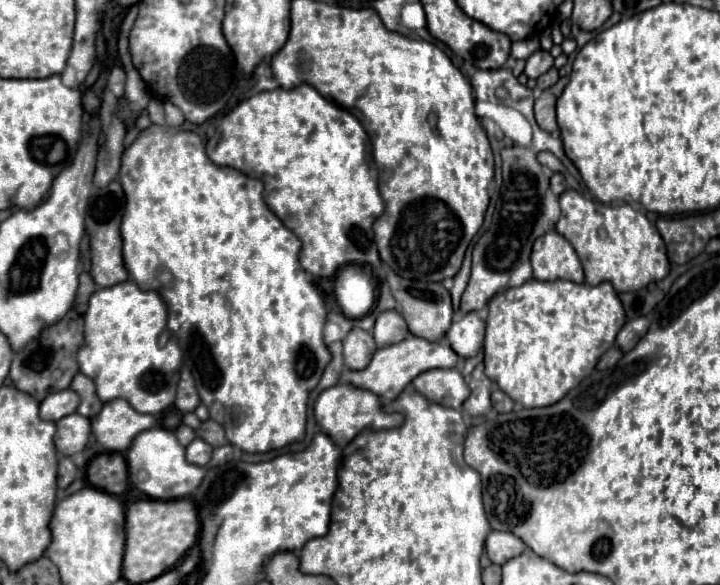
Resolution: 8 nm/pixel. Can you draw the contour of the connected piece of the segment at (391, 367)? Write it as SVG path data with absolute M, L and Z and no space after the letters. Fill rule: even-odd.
M407 336L403 342L379 348L373 354L367 368L343 372L341 380L351 384L353 388L365 388L365 390L377 394L383 404L389 404L389 400L395 400L405 390L405 386L421 372L427 372L429 368L453 368L457 364L457 360L459 360L459 356L449 348L447 340L429 344L427 340L421 340L417 336Z

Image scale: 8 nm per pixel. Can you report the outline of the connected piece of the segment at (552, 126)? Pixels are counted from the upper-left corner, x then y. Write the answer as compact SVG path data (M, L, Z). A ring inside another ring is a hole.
M559 78L559 82L551 88L547 88L545 92L541 92L541 96L535 102L535 120L537 124L547 130L547 132L555 132L557 130L557 120L555 120L555 102L557 98L563 94L563 88L567 84L567 78Z

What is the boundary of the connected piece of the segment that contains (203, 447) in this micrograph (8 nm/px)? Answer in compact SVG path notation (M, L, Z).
M195 438L193 444L187 446L187 460L191 464L197 464L197 466L205 466L213 456L213 446L209 446L205 440L201 438Z

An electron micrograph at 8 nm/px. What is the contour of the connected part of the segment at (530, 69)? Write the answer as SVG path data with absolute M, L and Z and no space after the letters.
M537 50L535 54L531 54L527 58L527 66L525 66L525 74L529 78L539 78L541 74L545 74L549 68L553 68L553 56L545 50Z

